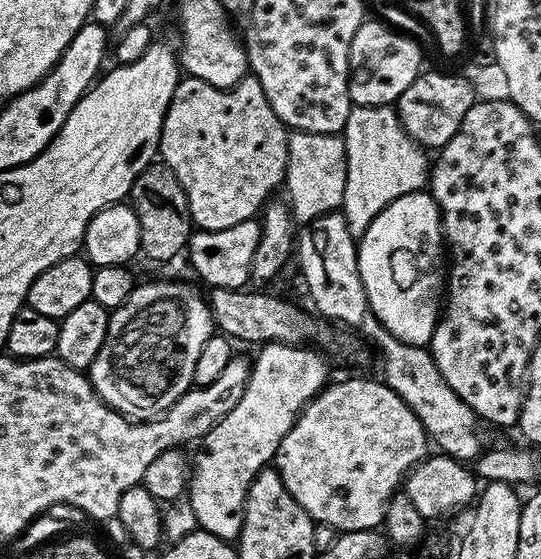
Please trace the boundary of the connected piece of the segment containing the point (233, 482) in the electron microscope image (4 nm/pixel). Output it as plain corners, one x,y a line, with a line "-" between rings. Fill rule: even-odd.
268,342
256,352
259,353
253,356
251,373
247,385
243,387
241,402
237,402
237,406
233,406
233,410
229,410
229,414
225,414
225,418
221,418
221,422
217,422
217,426
213,426
213,430
206,432
202,440
198,441
196,448
199,449
195,456
193,452
193,467
189,472
189,497
198,527
228,542
238,541
243,529
249,486
259,471
274,461
285,434
289,434
296,418
303,412
303,407
329,383
328,357
314,347

